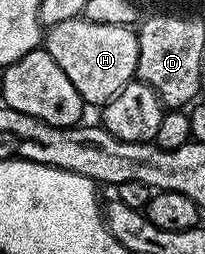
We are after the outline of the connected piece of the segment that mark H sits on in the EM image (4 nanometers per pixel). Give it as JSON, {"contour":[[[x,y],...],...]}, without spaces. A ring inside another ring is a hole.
{"contour":[[[83,17],[62,21],[62,25],[47,28],[42,39],[43,50],[58,61],[58,69],[70,77],[70,85],[78,89],[85,104],[103,105],[136,79],[140,56],[140,37],[132,27],[100,25]]]}

